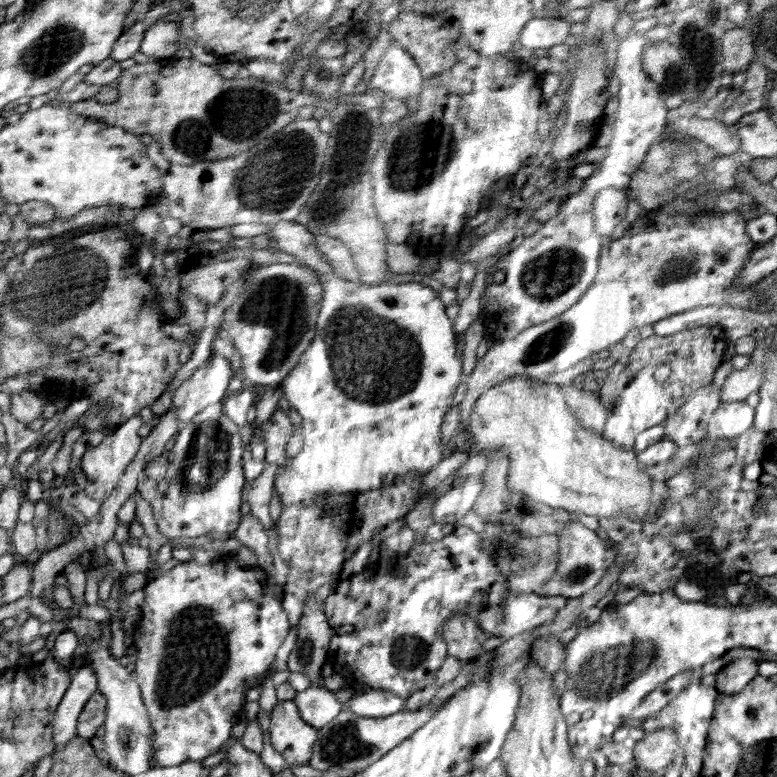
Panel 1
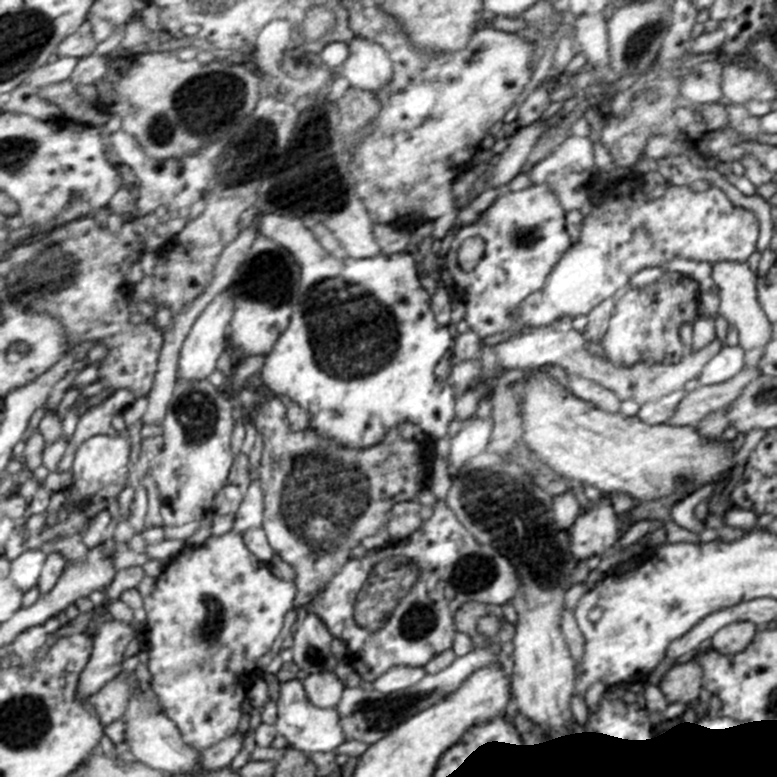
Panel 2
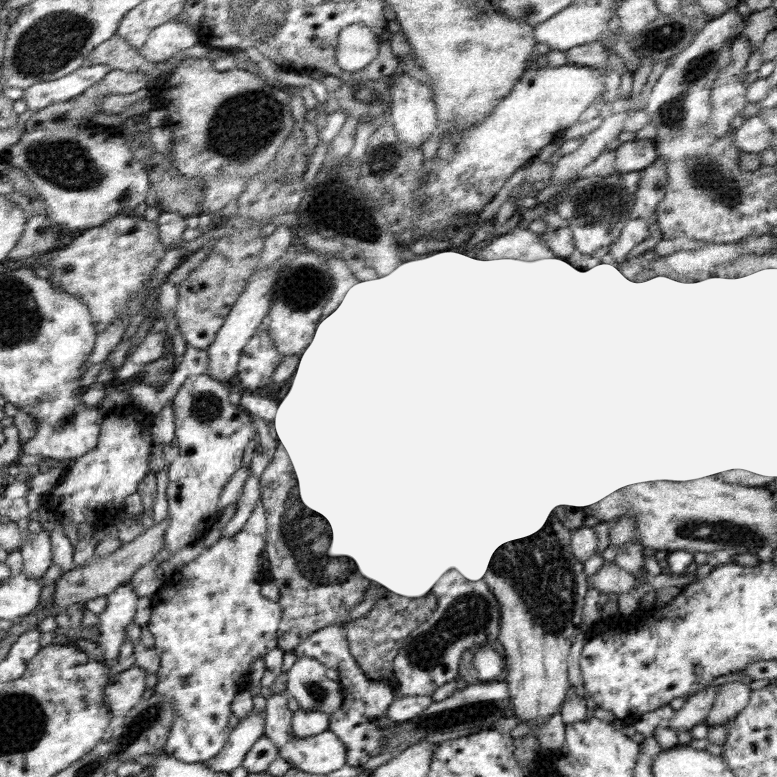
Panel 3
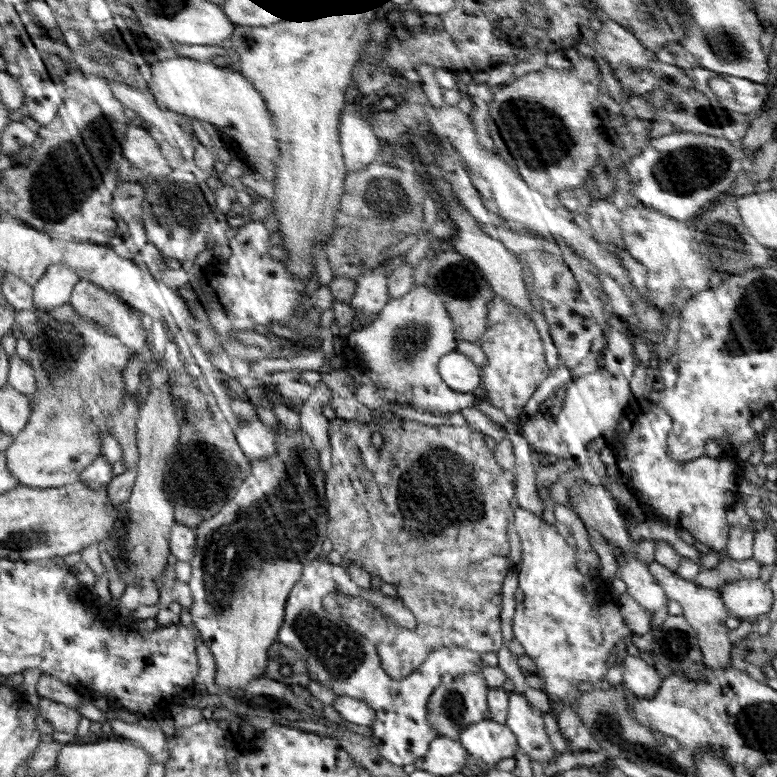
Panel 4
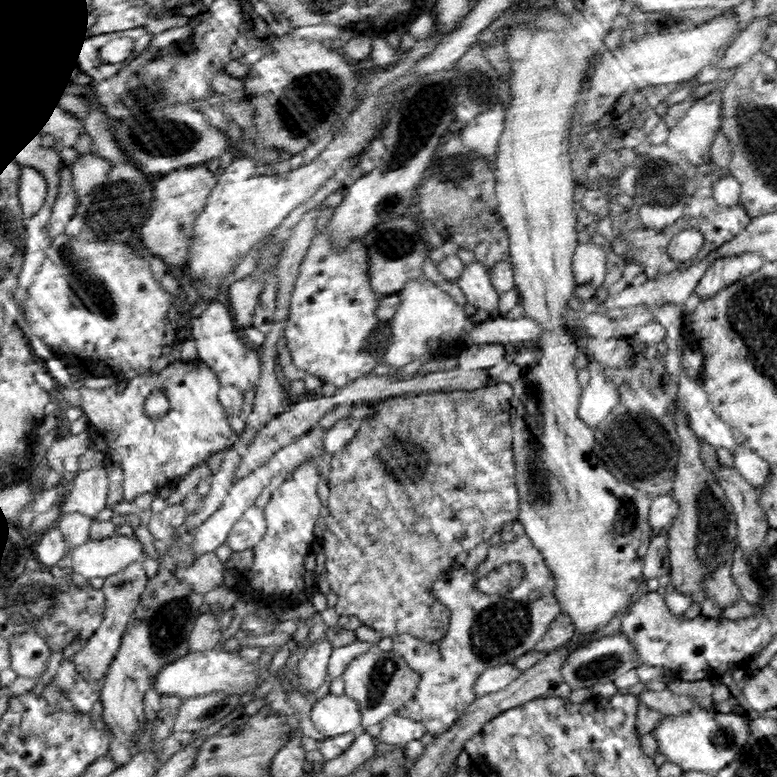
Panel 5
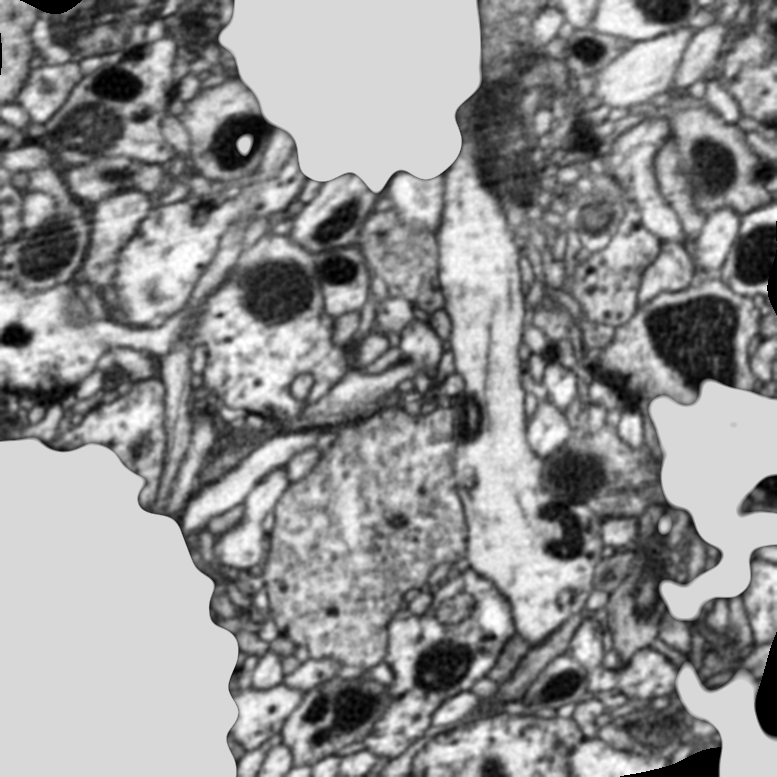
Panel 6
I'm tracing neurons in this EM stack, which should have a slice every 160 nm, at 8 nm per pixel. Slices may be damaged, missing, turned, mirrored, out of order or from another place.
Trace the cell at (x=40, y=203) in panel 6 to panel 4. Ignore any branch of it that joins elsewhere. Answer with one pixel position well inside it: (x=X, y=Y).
(x=764, y=214)

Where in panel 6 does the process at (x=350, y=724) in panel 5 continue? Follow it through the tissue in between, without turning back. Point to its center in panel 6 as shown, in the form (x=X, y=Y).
(x=278, y=762)

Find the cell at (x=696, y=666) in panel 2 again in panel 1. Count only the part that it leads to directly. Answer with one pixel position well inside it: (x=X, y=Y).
(x=656, y=751)

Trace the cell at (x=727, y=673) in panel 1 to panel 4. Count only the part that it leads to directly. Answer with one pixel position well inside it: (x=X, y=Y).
(x=64, y=719)

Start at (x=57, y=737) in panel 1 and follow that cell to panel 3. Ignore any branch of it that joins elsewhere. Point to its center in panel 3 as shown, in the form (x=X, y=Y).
(x=121, y=606)

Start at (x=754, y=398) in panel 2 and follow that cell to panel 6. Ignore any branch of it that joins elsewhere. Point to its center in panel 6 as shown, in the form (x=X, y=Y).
(x=686, y=355)

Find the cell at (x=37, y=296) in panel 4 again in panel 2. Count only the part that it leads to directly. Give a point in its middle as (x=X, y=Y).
(x=740, y=304)

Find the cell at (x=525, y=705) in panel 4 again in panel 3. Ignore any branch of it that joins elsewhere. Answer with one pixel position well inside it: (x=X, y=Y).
(x=232, y=757)

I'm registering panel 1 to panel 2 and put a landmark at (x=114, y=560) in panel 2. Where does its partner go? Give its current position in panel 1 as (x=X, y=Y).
(x=117, y=566)

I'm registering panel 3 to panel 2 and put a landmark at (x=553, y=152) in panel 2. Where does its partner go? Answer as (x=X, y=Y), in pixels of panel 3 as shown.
(x=585, y=192)

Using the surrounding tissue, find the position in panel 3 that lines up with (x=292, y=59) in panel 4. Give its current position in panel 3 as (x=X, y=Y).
(x=484, y=59)

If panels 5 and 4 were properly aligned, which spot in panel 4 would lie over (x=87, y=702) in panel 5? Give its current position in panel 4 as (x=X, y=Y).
(x=744, y=740)

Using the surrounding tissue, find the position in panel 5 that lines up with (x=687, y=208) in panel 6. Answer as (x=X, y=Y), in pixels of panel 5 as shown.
(x=751, y=182)

